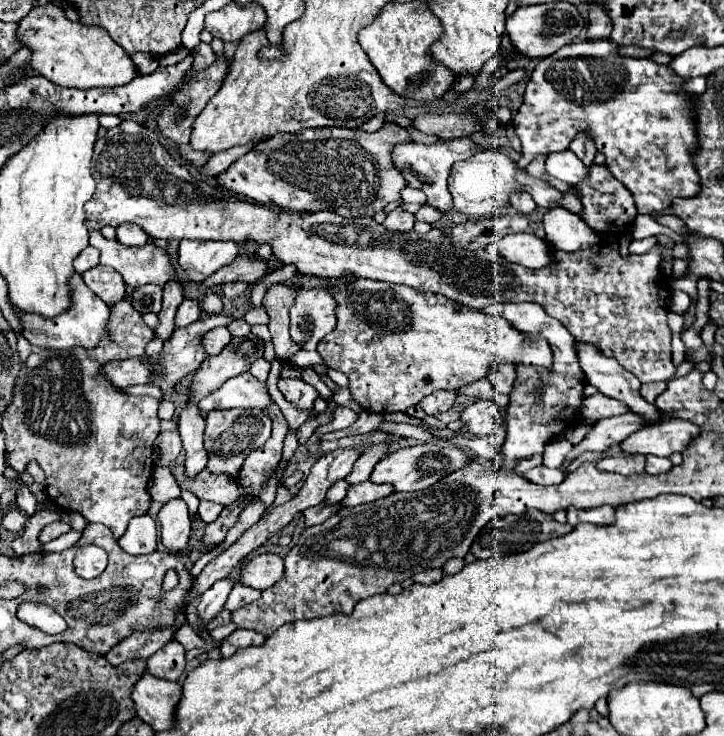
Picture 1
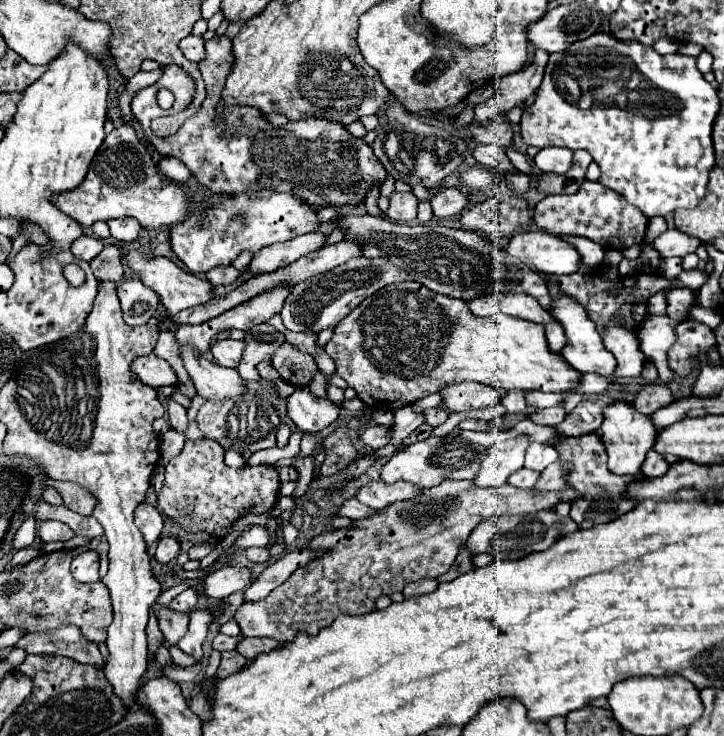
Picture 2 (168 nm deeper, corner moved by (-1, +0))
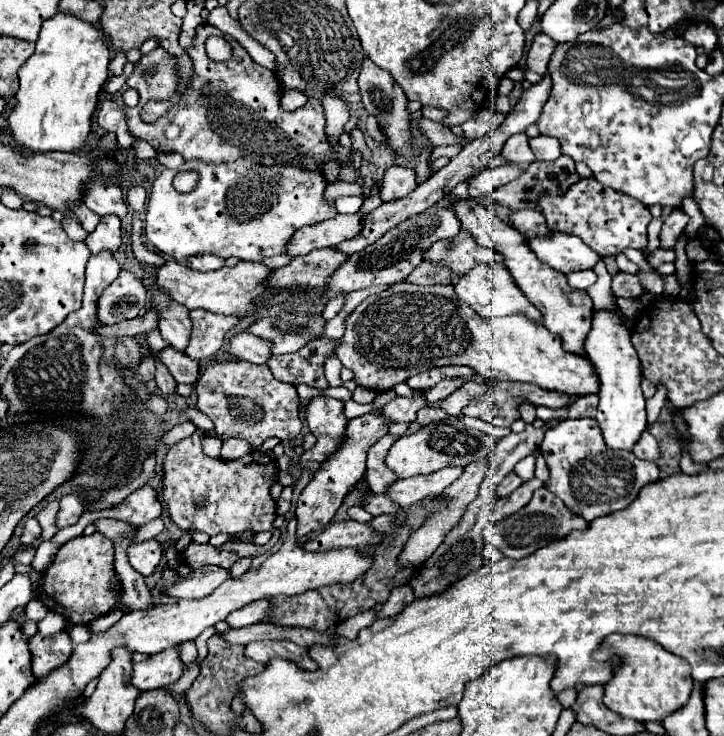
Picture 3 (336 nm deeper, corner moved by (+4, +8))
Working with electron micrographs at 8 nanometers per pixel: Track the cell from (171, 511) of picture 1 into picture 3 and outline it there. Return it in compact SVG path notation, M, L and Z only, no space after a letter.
M148 540L144 544L128 546L130 564L144 576L152 574L158 568L158 564L162 560L162 554L164 554L164 548L158 540Z

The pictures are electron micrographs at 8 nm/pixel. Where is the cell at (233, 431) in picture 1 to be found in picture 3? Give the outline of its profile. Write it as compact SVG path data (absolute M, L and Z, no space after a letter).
M242 360L210 362L206 372L196 382L196 394L196 408L212 418L214 434L220 440L240 438L258 450L264 440L272 436L290 440L302 432L294 386L276 380L268 366L256 366Z

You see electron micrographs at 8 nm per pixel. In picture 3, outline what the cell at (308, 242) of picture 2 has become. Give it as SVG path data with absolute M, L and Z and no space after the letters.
M360 212L338 214L320 224L304 226L288 240L286 254L296 258L318 248L332 248L340 244L342 240L348 240L356 236L356 232L360 232L360 218L364 218Z

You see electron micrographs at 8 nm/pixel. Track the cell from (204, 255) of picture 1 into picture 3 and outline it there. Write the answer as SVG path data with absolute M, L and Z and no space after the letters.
M188 160L182 164L182 168L192 168L198 172L198 184L192 192L178 192L172 186L174 170L164 170L154 186L152 194L148 198L148 210L146 210L146 238L166 256L186 262L190 256L198 254L214 254L220 258L236 256L240 260L262 260L266 256L282 254L288 238L306 224L318 224L322 220L328 220L336 216L336 208L322 200L326 180L318 172L304 172L292 166L284 168L268 168L268 166L256 166L246 160L236 160L232 164L218 164L210 166L202 160Z

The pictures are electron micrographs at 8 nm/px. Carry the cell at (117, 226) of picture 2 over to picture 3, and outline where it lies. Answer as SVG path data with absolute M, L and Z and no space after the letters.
M92 184L92 188L88 188L88 196L84 196L84 204L98 216L114 214L124 220L128 214L122 188L112 188L110 184Z

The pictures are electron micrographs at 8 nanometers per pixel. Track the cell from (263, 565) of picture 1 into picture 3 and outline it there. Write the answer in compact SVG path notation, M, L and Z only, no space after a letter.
M202 566L188 576L180 578L172 586L166 586L164 592L174 598L204 598L214 592L224 580L230 578L230 570L222 566Z

